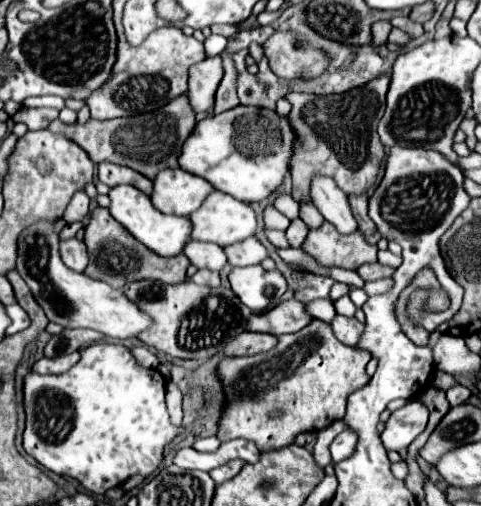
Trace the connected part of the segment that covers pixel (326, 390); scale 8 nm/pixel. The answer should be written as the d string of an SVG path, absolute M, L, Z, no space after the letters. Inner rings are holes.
M313 320L301 332L279 336L277 348L265 354L255 354L247 358L225 358L219 364L219 374L227 392L227 408L219 424L217 438L221 442L245 438L255 442L257 448L265 452L265 450L279 450L283 446L293 444L299 432L323 430L333 420L339 420L345 416L345 404L347 404L349 392L369 382L369 376L365 372L365 366L369 360L371 360L371 354L367 350L357 350L339 342L333 334L331 324L323 320ZM269 408L285 408L285 416L277 420L269 420L267 416Z

